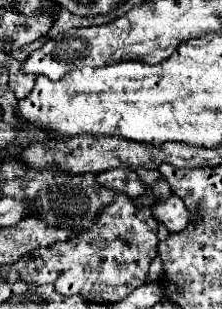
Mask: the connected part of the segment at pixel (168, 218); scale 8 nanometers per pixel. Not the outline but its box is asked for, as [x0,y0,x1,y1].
[153,195,193,233]

